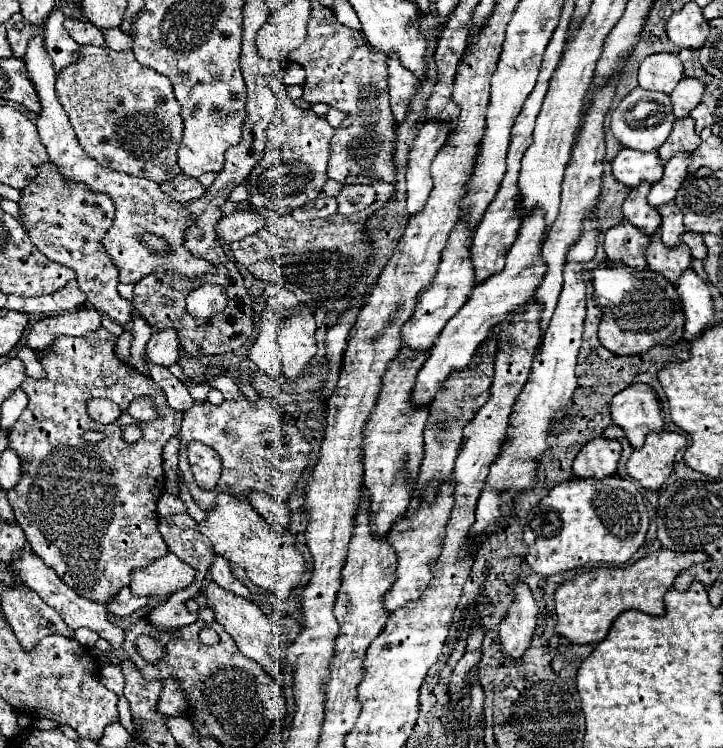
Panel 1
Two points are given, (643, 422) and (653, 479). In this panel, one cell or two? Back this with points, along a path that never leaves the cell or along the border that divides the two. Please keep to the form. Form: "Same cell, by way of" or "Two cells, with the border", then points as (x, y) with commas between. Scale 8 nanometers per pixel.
Two cells, with the border (634, 449), (642, 448), (645, 445), (646, 437), (650, 433), (664, 431)

